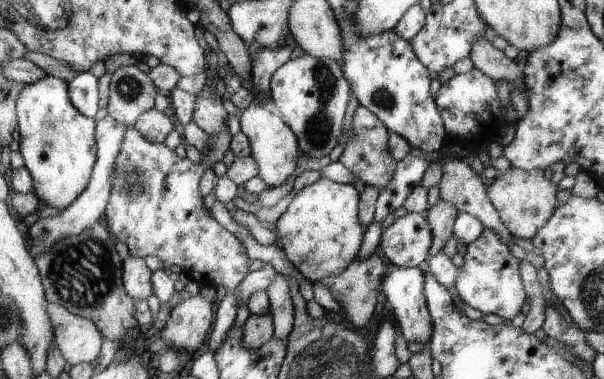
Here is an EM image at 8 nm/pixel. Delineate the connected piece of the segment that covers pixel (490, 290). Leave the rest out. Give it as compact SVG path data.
M486 229L478 241L468 245L464 259L455 283L456 292L462 302L483 315L497 315L505 323L521 312L527 298L520 278L519 261L494 231Z

